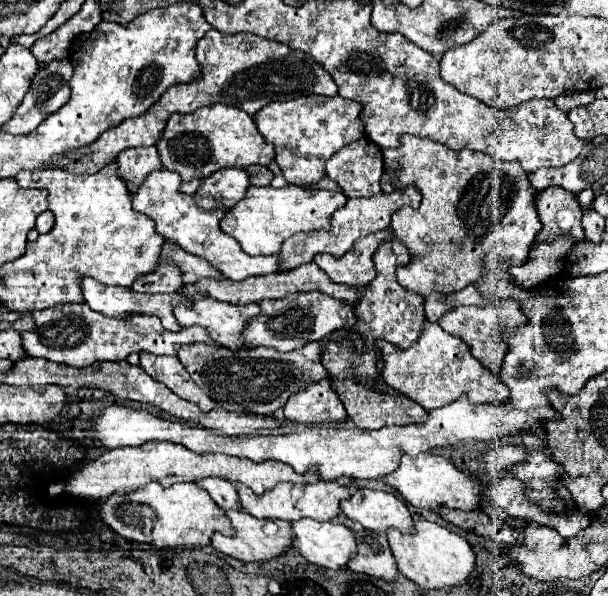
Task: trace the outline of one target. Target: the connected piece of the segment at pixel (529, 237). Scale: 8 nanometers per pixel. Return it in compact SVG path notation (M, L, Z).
M409 134L401 136L399 148L383 150L383 158L387 170L393 162L399 162L395 188L407 188L409 184L415 184L423 194L421 206L417 210L401 208L391 222L395 238L401 240L401 244L405 244L411 254L409 264L397 268L397 280L405 290L421 296L429 296L429 292L441 292L443 296L449 296L449 292L469 286L487 270L505 272L511 266L525 264L529 248L541 230L541 220L537 216L537 208L533 206L527 174L519 164L495 162L487 154L473 150L451 152L443 148L443 144Z

